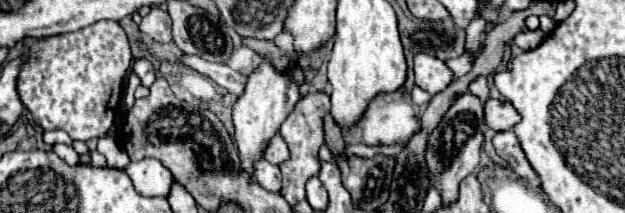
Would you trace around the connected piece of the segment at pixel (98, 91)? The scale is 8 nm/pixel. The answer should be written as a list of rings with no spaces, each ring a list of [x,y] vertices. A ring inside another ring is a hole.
[[[101,20],[77,32],[59,34],[41,40],[29,48],[29,60],[19,72],[17,90],[21,102],[31,112],[35,124],[43,130],[65,130],[73,140],[91,140],[101,138],[113,126],[115,110],[121,104],[123,82],[131,68],[131,50],[123,28],[115,20]]]

